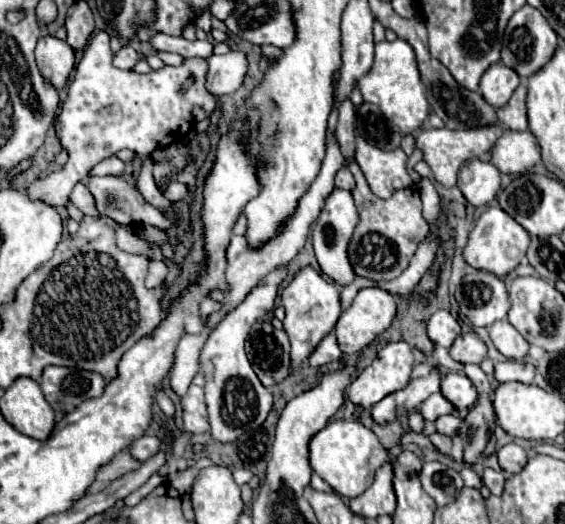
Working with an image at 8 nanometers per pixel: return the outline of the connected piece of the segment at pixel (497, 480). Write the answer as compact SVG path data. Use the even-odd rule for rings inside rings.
M485 469L485 475L483 475L483 485L487 485L487 489L493 493L493 495L503 495L503 487L505 487L505 473L497 473L493 469Z

